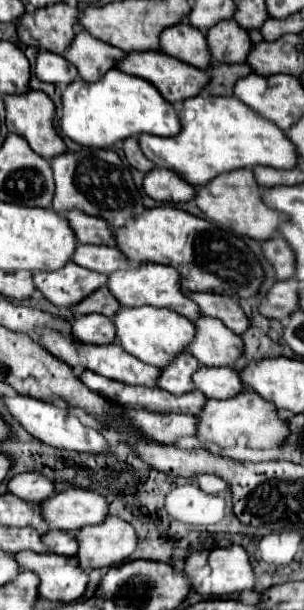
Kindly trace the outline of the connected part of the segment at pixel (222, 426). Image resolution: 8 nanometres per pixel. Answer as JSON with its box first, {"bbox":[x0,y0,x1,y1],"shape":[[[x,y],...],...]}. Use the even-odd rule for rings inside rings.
{"bbox":[196,391,288,449],"shape":[[[242,391],[230,399],[208,399],[196,419],[196,437],[202,445],[214,443],[218,447],[232,447],[236,443],[244,443],[252,449],[276,449],[288,435],[288,423],[278,419],[278,411],[272,403],[252,391]]]}

